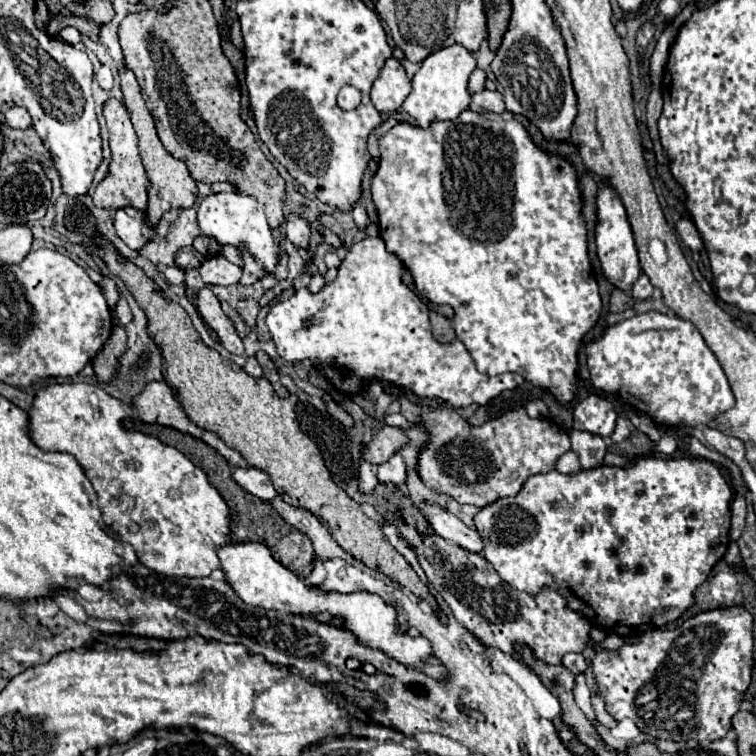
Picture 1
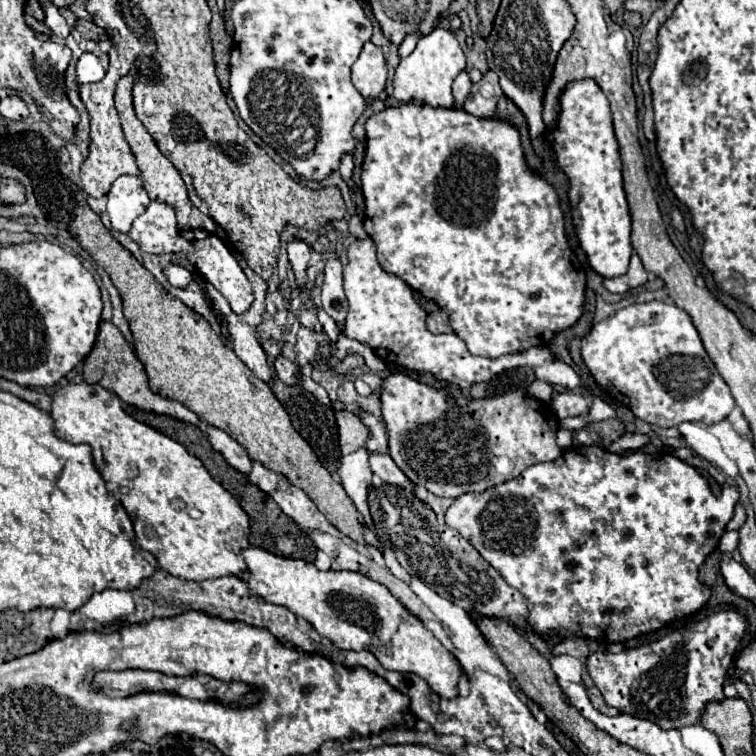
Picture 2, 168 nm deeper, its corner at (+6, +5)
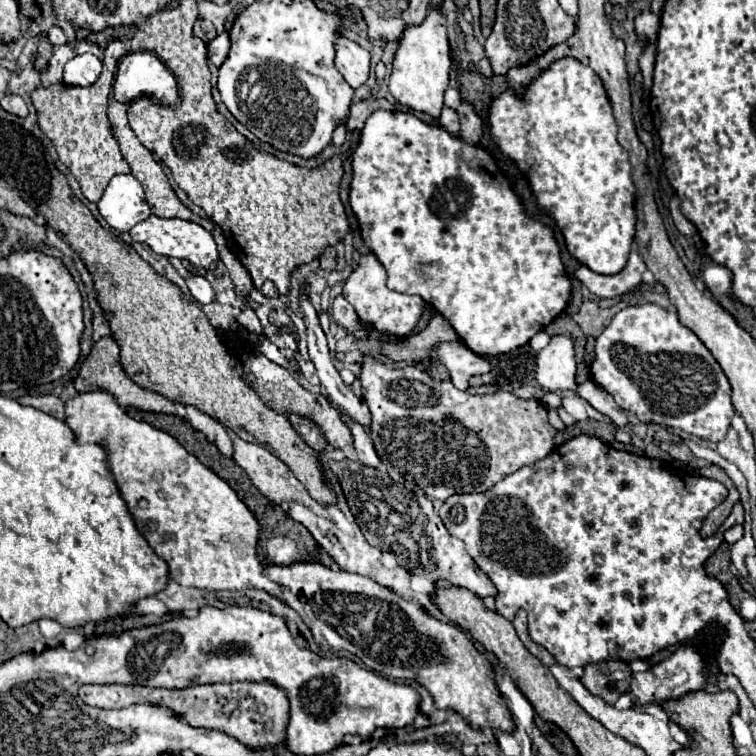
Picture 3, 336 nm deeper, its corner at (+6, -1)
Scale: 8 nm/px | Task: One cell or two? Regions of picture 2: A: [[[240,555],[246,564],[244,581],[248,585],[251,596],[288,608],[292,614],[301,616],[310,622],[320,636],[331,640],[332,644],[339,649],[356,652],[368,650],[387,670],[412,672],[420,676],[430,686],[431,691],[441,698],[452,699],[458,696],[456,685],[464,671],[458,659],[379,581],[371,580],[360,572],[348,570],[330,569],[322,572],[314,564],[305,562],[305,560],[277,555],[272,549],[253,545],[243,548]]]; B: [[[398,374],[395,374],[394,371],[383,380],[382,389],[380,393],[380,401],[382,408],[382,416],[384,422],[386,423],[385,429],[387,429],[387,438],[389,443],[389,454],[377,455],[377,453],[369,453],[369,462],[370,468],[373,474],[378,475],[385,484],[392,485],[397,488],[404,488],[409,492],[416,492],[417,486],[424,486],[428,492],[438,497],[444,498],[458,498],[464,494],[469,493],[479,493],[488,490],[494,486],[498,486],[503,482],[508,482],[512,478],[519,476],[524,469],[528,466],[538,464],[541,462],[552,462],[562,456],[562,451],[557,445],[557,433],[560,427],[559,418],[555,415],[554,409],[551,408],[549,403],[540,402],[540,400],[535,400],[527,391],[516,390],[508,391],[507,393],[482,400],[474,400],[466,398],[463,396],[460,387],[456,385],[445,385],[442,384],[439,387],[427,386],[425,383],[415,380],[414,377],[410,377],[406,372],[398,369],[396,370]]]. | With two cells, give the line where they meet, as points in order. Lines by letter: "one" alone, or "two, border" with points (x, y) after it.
A: one
B: two, border (389, 454), (391, 459), (417, 485)

